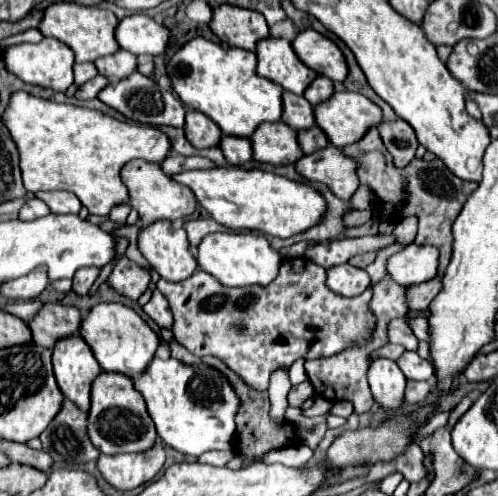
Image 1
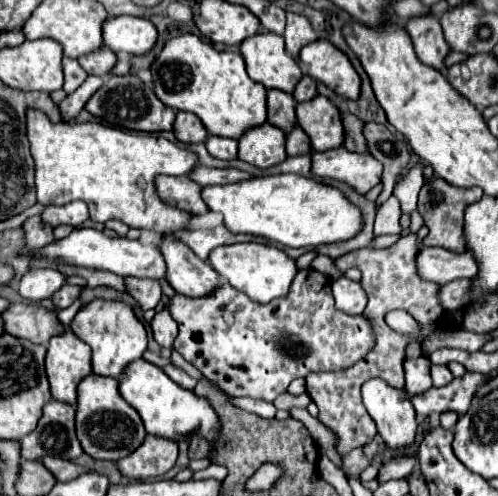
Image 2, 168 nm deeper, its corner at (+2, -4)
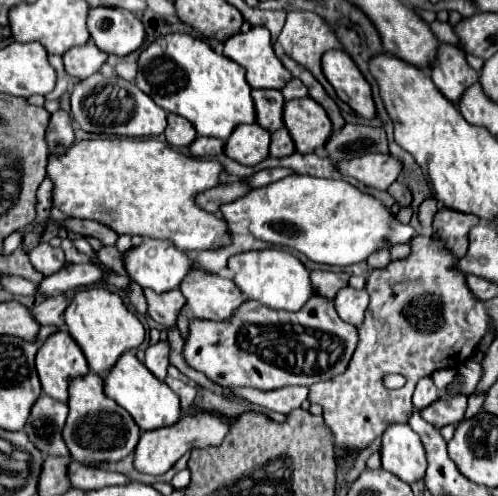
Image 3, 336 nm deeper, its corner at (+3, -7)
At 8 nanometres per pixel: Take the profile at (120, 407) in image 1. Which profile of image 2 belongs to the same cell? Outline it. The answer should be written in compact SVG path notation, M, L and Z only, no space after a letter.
M92 373L80 381L76 401L76 437L84 453L88 453L94 459L106 459L106 461L118 461L142 445L146 437L144 423L136 413L136 409L132 409L118 393L116 379Z

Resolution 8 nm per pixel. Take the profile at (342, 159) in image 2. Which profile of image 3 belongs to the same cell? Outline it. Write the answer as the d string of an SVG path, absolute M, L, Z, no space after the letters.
M367 154L351 160L339 160L335 162L335 168L343 176L351 176L365 186L387 190L397 180L397 174L401 172L401 162L397 162L393 156Z

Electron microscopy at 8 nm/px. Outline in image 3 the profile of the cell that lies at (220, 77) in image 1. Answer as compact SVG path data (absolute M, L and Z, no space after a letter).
M167 34L149 44L139 56L135 84L165 112L187 118L199 136L227 140L235 126L255 124L255 104L245 70L227 56L217 54L207 42L189 34Z

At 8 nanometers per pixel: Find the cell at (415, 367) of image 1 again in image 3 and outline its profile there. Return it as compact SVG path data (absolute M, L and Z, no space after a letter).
M425 376L423 380L417 382L415 392L413 392L413 406L415 406L415 410L427 408L427 406L429 406L431 402L435 402L437 398L439 398L439 392L437 392L431 376Z

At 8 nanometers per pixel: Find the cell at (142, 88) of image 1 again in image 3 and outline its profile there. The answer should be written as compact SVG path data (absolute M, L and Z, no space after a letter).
M97 74L77 84L71 92L71 112L75 120L75 130L81 128L93 134L147 138L147 136L159 136L167 128L167 114L147 94L135 88L133 82L127 82L119 76L107 78L103 74Z

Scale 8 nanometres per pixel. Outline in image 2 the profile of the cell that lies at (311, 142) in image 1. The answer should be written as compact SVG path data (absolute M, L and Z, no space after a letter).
M294 127L290 133L286 133L286 153L290 157L294 155L304 155L310 151L310 145L308 145L308 135L300 129L300 127Z

